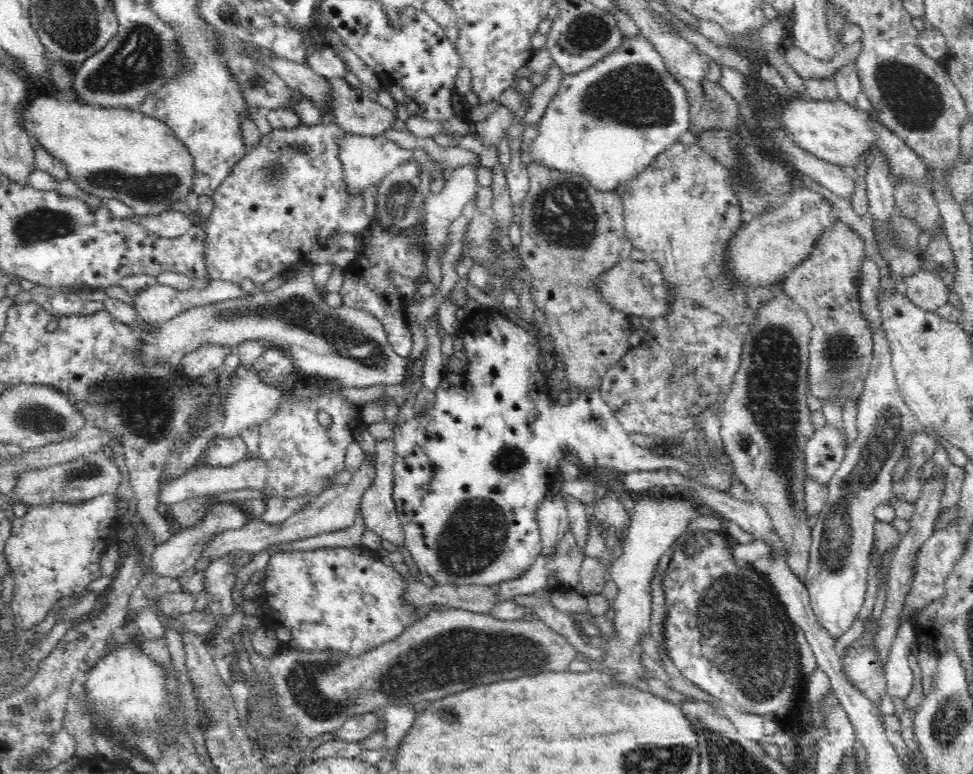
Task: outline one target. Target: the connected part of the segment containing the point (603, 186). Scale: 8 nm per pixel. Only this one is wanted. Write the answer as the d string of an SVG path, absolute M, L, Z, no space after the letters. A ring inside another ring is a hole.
M641 34L638 36L630 36L622 40L622 46L612 52L610 56L604 56L602 60L598 60L594 66L576 72L574 74L566 75L561 82L560 88L556 96L550 102L543 118L539 123L538 137L534 140L527 141L526 151L531 156L532 162L544 164L547 168L552 168L558 172L570 172L571 174L578 174L584 179L590 181L590 185L600 191L615 191L620 184L633 180L637 175L640 175L656 157L658 157L664 150L667 150L672 144L680 140L680 136L689 131L690 128L690 101L685 91L685 88L678 84L678 81L668 72L666 65L660 53L650 44Z

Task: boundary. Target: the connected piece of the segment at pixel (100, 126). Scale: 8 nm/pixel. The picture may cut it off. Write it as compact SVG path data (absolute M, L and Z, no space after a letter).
M43 95L36 98L35 100L29 100L23 105L20 114L20 123L24 127L24 131L28 135L34 138L42 148L48 151L54 158L62 161L64 167L68 169L68 175L76 186L83 190L89 195L94 195L99 198L116 198L120 202L124 202L132 208L133 214L136 216L156 216L164 210L169 210L171 203L180 202L180 200L185 200L186 196L193 192L194 188L194 159L192 155L188 153L188 149L184 147L184 144L180 143L180 140L174 135L174 131L170 129L164 122L153 118L152 116L147 116L142 112L135 111L126 108L102 108L94 105L85 105L82 102L68 102L63 99L63 97L57 98L56 96Z

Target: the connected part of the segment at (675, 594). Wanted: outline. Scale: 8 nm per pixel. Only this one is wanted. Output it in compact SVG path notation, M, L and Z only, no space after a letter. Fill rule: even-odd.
M692 531L678 537L663 579L668 608L663 631L664 647L668 651L668 659L681 676L722 703L730 704L739 712L776 715L780 706L794 709L799 702L794 695L798 674L801 673L801 654L795 640L795 625L767 577L754 569L747 570L736 565L732 545L734 541L724 531ZM686 543L698 545L698 550L692 556L685 554L683 546Z

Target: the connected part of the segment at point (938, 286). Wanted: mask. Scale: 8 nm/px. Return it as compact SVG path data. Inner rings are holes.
M918 269L906 278L907 297L918 308L935 312L948 302L948 287L938 273Z

